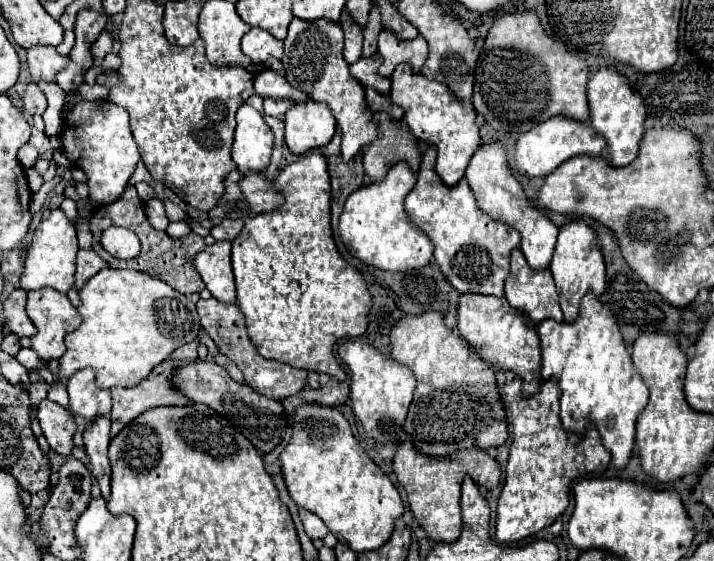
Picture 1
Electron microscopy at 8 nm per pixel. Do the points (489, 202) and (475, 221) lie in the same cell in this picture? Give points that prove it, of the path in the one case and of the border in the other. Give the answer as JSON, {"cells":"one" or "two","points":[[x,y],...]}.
{"cells":"two","points":[[464,177],[468,182],[469,188],[473,191],[478,209],[482,210],[486,217],[502,222],[517,230],[520,234],[520,247]]}

